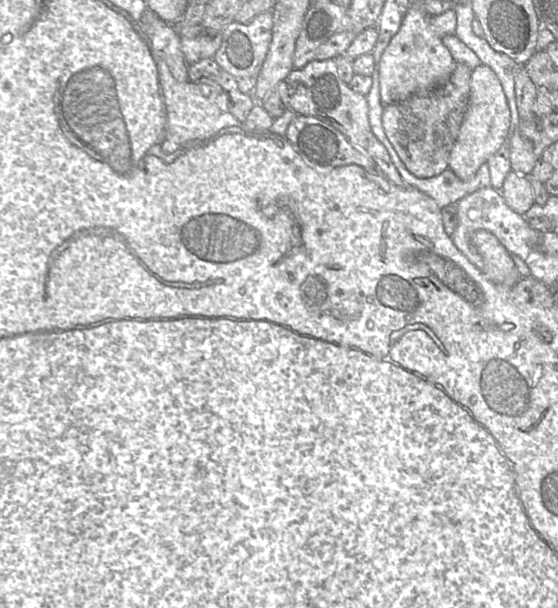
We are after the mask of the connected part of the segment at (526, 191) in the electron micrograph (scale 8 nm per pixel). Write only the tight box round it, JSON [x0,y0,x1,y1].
[500,170,535,215]

